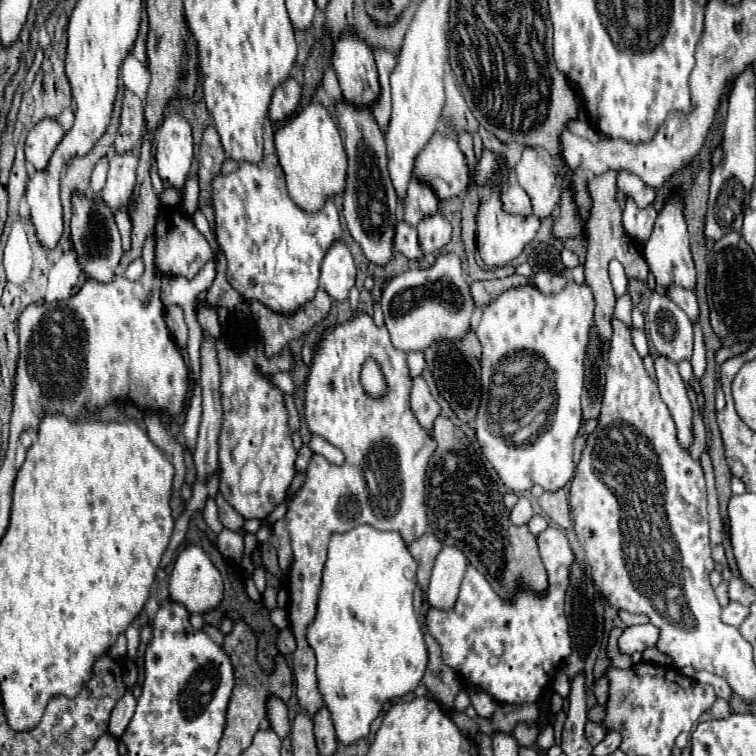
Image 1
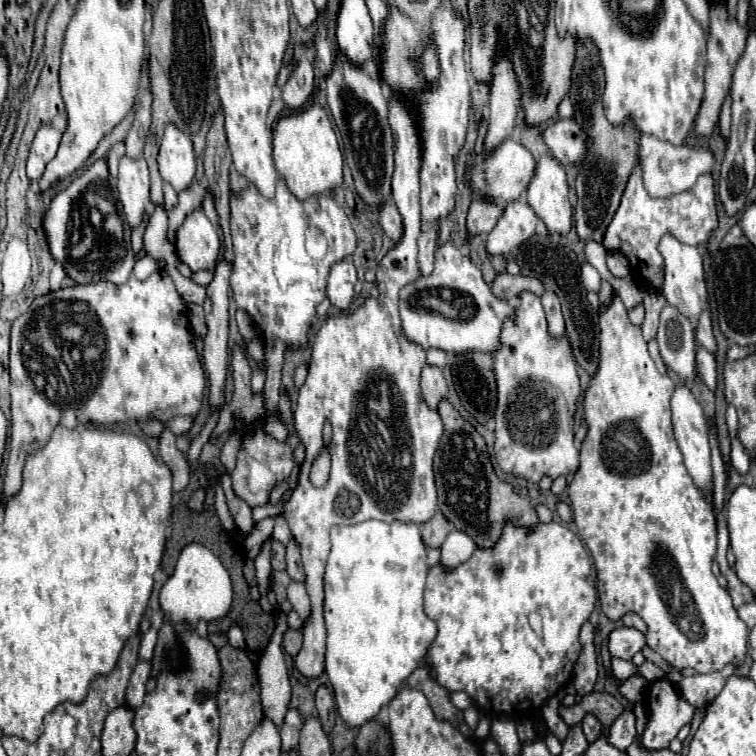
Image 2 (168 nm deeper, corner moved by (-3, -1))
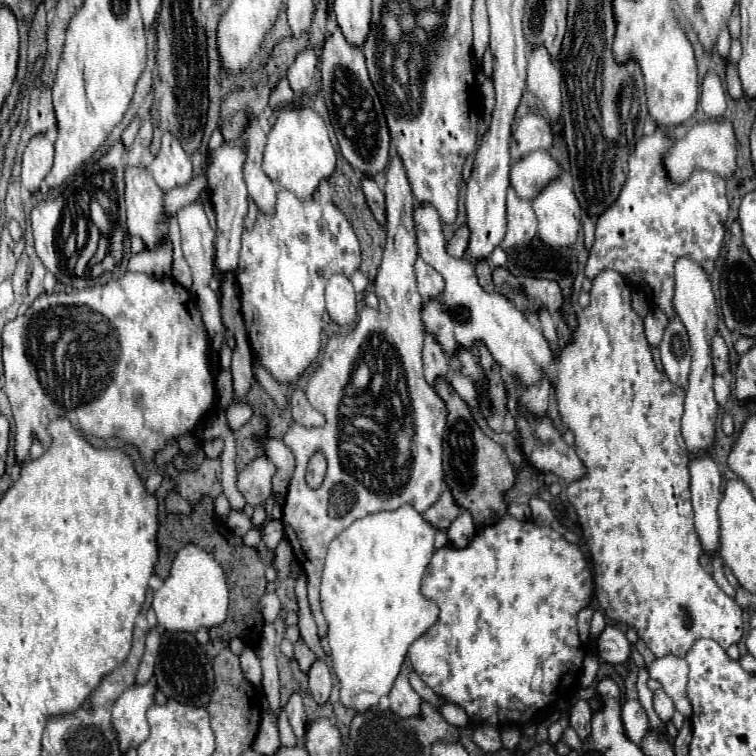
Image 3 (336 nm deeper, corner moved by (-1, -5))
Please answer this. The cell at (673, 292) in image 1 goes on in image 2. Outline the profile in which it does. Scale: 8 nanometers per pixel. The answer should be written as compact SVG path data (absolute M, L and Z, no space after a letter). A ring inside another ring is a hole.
M705 310L701 314L701 320L699 320L699 326L697 326L697 342L711 354L717 352L717 342L715 342L715 336L713 336L713 322L711 322L711 312Z

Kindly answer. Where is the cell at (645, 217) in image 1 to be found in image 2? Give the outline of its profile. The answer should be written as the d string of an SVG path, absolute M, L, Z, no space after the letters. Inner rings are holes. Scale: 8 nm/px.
M637 164L629 176L621 204L603 234L603 246L609 252L611 250L621 252L629 260L633 276L639 280L639 272L641 272L643 280L647 280L651 288L659 290L663 284L663 256L659 254L657 246L663 234L671 234L679 242L685 242L689 246L707 246L717 226L719 226L717 196L715 196L715 180L711 172L701 174L695 186L689 188L687 192L673 194L669 198L651 198L643 186L641 164Z

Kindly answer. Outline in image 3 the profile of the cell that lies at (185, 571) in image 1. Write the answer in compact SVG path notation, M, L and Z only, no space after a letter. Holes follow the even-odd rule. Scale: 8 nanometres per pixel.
M185 544L173 560L171 574L153 596L157 622L171 632L197 632L199 628L219 626L227 618L229 592L219 562L195 544Z

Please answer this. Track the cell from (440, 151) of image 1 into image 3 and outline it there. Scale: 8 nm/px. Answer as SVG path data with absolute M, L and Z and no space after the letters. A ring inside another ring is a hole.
M535 150L511 164L511 188L523 200L533 200L535 194L561 174L559 164L545 150Z

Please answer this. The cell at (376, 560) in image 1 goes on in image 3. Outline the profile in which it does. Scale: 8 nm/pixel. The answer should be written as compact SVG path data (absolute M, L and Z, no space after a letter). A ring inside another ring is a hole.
M405 504L393 512L377 512L355 520L329 544L321 578L321 606L329 624L327 640L331 648L331 664L341 684L341 704L345 708L353 708L359 714L375 708L381 696L391 692L409 646L437 622L437 604L421 594L421 578L435 552L433 538L433 526Z

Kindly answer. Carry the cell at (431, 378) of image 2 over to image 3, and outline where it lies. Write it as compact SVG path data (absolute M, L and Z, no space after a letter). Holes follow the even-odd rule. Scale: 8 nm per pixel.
M425 334L425 348L423 348L423 370L425 370L425 380L429 386L433 386L433 382L437 378L447 378L449 372L449 360L443 354L441 346L437 346L437 342Z

